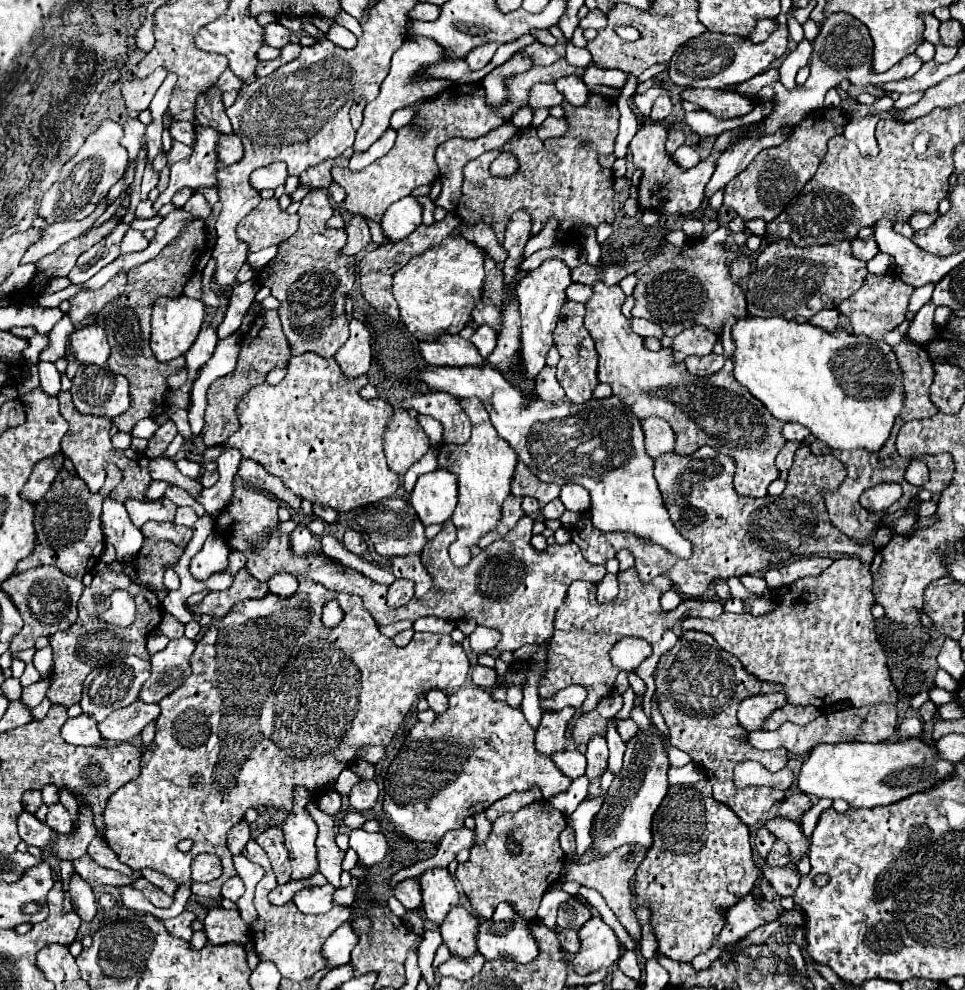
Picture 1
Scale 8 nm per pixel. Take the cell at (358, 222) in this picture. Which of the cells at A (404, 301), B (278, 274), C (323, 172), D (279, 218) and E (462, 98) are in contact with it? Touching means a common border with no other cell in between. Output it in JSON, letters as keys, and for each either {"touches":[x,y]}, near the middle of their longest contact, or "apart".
{"A":"apart","B":{"touches":[342,246]},"C":"apart","D":"apart","E":{"touches":[358,214]}}

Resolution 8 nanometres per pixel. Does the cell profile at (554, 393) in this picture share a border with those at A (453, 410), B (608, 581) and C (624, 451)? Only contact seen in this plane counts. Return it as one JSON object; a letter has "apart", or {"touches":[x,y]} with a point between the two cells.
{"A":"apart","B":"apart","C":{"touches":[550,401]}}

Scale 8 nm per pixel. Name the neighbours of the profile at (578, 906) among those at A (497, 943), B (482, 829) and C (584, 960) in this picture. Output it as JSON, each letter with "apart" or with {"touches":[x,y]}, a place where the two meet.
{"A":"apart","B":"apart","C":{"touches":[584,923]}}

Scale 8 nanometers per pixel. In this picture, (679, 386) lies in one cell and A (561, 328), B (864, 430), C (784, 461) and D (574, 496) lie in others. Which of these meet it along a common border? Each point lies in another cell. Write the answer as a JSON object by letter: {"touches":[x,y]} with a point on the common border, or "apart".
{"A":{"touches":[593,342]},"B":{"touches":[753,395]},"C":{"touches":[776,457]},"D":"apart"}

